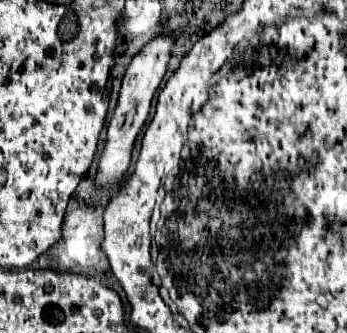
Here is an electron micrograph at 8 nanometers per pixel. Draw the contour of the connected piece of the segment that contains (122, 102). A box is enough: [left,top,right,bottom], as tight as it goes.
[97,32,175,186]

